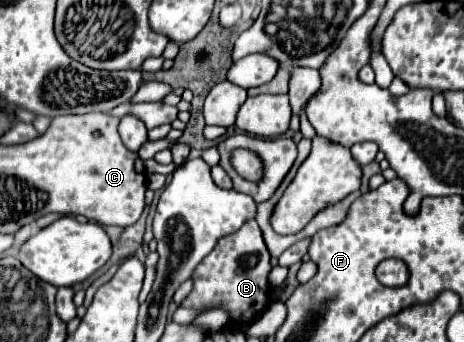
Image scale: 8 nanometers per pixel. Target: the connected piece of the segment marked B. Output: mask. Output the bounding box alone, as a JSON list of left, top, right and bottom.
[181,219,271,323]

